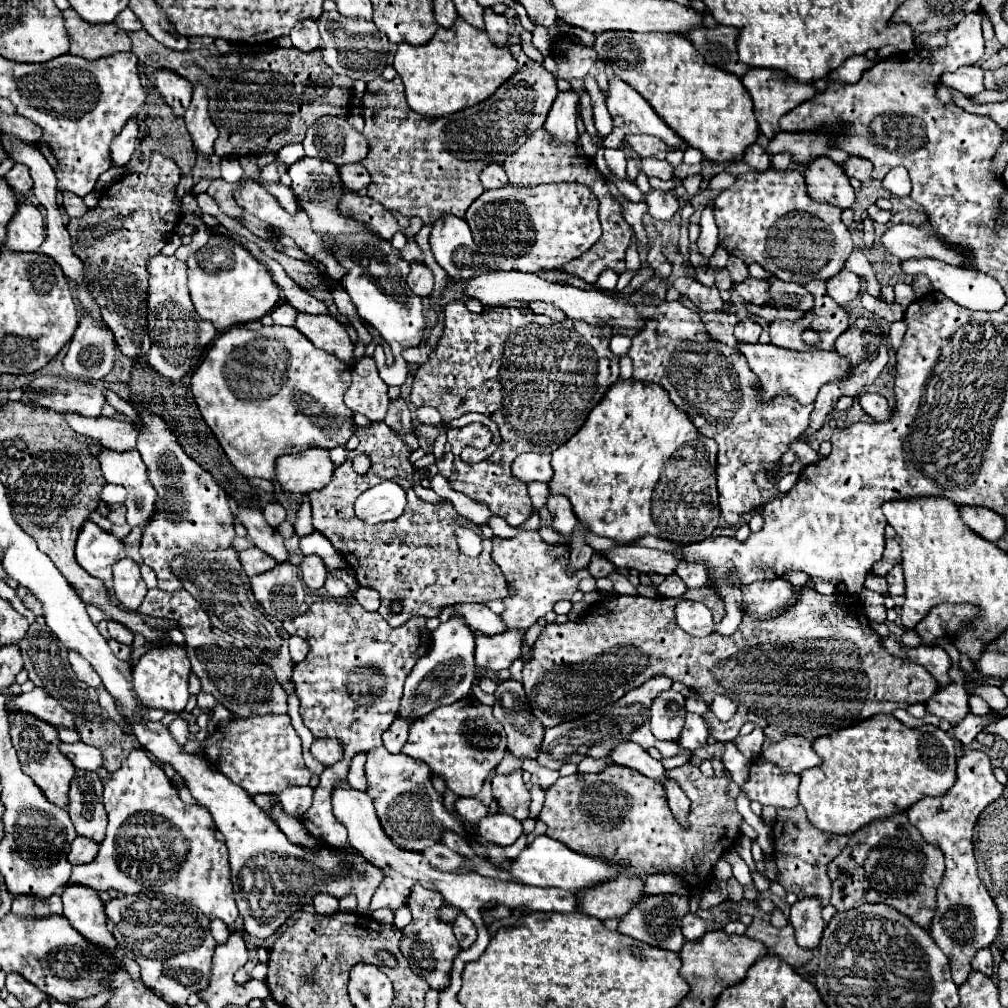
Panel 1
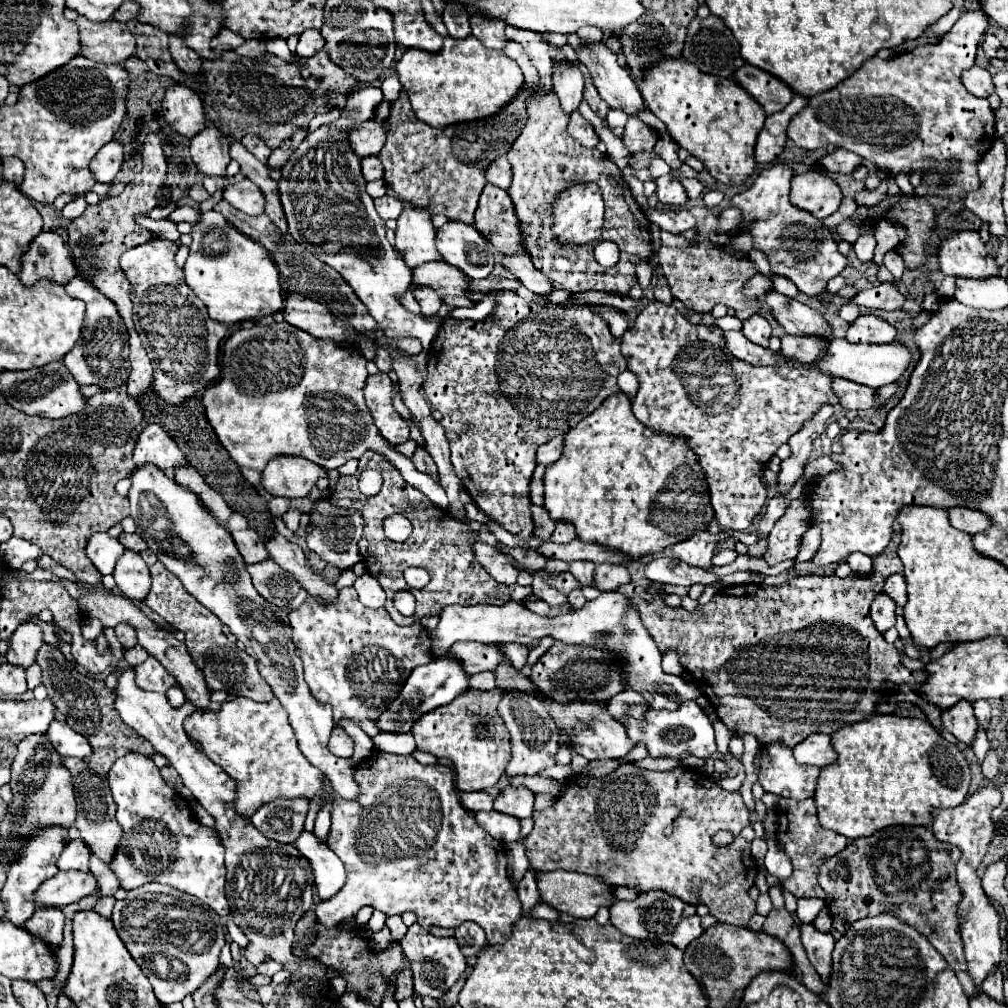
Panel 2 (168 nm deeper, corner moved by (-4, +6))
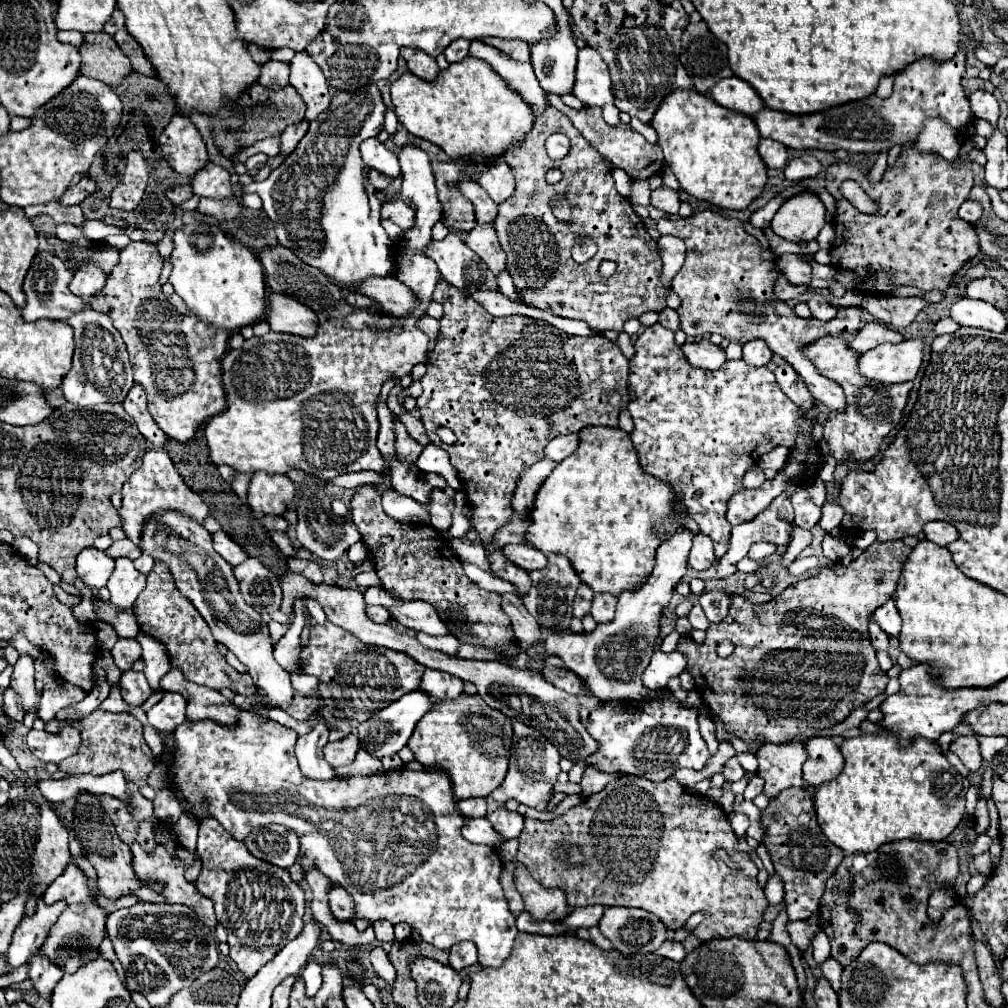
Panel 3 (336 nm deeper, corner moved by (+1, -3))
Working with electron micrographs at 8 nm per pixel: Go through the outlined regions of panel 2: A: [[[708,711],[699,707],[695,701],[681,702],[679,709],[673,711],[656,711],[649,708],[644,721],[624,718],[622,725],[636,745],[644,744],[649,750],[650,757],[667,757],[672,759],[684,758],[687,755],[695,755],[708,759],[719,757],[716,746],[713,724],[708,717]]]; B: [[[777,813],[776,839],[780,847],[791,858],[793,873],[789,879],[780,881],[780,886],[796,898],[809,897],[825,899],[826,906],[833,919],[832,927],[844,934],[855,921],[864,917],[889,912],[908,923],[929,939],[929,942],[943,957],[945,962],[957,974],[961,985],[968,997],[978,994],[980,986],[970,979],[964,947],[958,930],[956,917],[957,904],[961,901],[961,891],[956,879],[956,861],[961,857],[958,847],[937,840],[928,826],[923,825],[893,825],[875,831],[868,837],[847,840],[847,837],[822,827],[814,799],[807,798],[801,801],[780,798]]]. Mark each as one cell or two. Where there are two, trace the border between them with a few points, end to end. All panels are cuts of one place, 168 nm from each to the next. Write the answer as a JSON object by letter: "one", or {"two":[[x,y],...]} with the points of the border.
{"A":"one","B":{"two":[[850,841],[818,868],[817,882],[826,893]]}}

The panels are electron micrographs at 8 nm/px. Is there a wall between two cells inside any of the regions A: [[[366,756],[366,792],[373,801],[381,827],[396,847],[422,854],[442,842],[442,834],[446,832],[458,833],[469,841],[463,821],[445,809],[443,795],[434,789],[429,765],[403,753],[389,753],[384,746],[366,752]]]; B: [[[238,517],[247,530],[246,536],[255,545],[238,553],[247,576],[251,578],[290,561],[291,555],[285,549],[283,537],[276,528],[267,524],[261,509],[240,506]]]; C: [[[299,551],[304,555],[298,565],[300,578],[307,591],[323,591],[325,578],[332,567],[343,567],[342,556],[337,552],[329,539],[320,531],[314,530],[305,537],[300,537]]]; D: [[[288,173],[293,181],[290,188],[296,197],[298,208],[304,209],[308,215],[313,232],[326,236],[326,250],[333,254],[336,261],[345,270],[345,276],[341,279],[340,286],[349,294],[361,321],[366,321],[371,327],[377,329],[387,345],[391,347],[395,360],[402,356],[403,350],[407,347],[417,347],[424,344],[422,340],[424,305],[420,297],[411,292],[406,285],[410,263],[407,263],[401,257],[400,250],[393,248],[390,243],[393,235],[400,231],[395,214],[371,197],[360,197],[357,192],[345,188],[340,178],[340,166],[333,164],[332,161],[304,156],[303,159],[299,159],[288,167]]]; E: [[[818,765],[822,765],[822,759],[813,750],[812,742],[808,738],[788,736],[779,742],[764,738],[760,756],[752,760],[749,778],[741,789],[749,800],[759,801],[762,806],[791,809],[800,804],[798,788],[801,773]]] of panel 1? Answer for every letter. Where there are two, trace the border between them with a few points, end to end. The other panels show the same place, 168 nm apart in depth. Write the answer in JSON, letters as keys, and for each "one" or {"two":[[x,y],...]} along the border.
{"A":"one","B":{"two":[[254,546],[266,552],[278,563]]},"C":{"two":[[304,556],[316,554],[329,568]]},"D":{"two":[[348,191],[339,199],[337,207],[339,211],[361,220],[377,235],[389,241]]},"E":{"two":[[759,757],[769,760],[787,772],[793,772],[799,776]]}}

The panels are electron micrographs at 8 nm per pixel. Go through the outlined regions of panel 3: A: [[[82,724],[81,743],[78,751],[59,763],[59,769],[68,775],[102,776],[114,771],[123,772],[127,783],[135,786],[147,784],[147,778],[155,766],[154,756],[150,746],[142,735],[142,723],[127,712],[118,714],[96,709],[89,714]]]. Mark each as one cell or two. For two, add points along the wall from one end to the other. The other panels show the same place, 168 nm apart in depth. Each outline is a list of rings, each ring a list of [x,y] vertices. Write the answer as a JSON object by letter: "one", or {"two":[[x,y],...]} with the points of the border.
{"A":"one"}

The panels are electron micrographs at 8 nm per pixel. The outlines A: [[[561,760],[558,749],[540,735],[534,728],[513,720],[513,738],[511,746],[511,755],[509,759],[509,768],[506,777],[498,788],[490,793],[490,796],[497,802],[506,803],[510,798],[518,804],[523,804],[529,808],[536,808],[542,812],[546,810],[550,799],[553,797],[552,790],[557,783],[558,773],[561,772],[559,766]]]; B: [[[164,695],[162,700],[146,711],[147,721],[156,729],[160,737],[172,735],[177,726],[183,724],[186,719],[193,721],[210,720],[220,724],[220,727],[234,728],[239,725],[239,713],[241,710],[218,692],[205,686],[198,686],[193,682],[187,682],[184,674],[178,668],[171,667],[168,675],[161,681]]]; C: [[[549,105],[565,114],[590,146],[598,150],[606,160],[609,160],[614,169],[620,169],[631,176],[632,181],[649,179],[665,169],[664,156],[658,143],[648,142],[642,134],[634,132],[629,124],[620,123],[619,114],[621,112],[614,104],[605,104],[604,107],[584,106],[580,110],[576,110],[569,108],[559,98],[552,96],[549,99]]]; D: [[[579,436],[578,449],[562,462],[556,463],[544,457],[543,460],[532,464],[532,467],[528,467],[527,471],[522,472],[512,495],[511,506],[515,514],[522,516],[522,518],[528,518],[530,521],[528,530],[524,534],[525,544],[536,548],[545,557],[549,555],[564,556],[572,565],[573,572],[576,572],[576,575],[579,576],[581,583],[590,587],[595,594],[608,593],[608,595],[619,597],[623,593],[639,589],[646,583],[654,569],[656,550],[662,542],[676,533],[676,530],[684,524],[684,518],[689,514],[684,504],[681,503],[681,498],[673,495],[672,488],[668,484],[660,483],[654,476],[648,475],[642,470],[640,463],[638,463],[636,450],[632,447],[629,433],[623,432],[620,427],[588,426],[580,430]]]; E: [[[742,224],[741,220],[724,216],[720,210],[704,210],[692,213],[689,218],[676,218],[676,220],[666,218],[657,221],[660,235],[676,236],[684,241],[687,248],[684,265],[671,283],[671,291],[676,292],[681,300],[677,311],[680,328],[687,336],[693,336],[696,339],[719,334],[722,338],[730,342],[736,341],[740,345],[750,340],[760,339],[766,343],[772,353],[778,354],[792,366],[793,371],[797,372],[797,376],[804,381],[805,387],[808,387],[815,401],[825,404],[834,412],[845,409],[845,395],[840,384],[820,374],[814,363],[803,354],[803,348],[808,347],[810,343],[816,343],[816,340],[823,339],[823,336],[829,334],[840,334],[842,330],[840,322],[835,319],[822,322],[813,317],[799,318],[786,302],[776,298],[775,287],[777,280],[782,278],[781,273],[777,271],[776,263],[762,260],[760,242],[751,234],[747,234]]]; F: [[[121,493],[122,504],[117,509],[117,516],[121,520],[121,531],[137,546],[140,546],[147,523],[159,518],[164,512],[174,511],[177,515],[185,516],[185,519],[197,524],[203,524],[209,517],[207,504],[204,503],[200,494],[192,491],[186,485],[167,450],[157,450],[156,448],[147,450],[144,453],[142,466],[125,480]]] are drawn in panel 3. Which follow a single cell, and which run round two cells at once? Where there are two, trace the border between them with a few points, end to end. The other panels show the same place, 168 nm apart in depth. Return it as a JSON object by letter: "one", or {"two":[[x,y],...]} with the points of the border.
{"A":"one","B":{"two":[[164,691],[176,691],[185,699],[185,716],[187,718]]},"C":{"two":[[601,107],[602,117],[608,123],[612,125],[620,123]]},"D":{"two":[[557,463],[537,488],[528,517]]},"E":"one","F":"one"}

